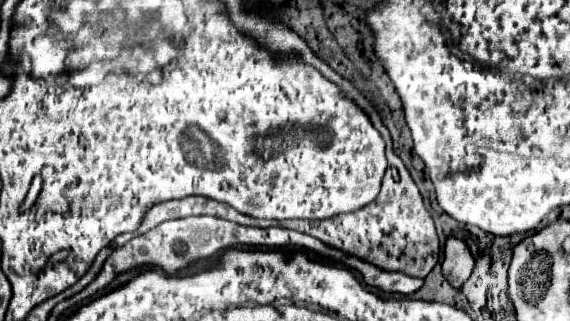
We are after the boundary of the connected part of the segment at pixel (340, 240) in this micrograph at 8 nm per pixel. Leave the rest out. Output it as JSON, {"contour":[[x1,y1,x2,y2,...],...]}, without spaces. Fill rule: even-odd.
{"contour":[[397,177,397,189,389,191,383,189,375,203,369,203,359,211,335,215,335,219,323,221,281,221,281,227,313,235,327,245,351,251,351,255,359,255,361,259,367,259,377,267,389,271,403,271,411,277,427,277,439,257,439,239,433,219,425,209,423,197,411,177]]}

